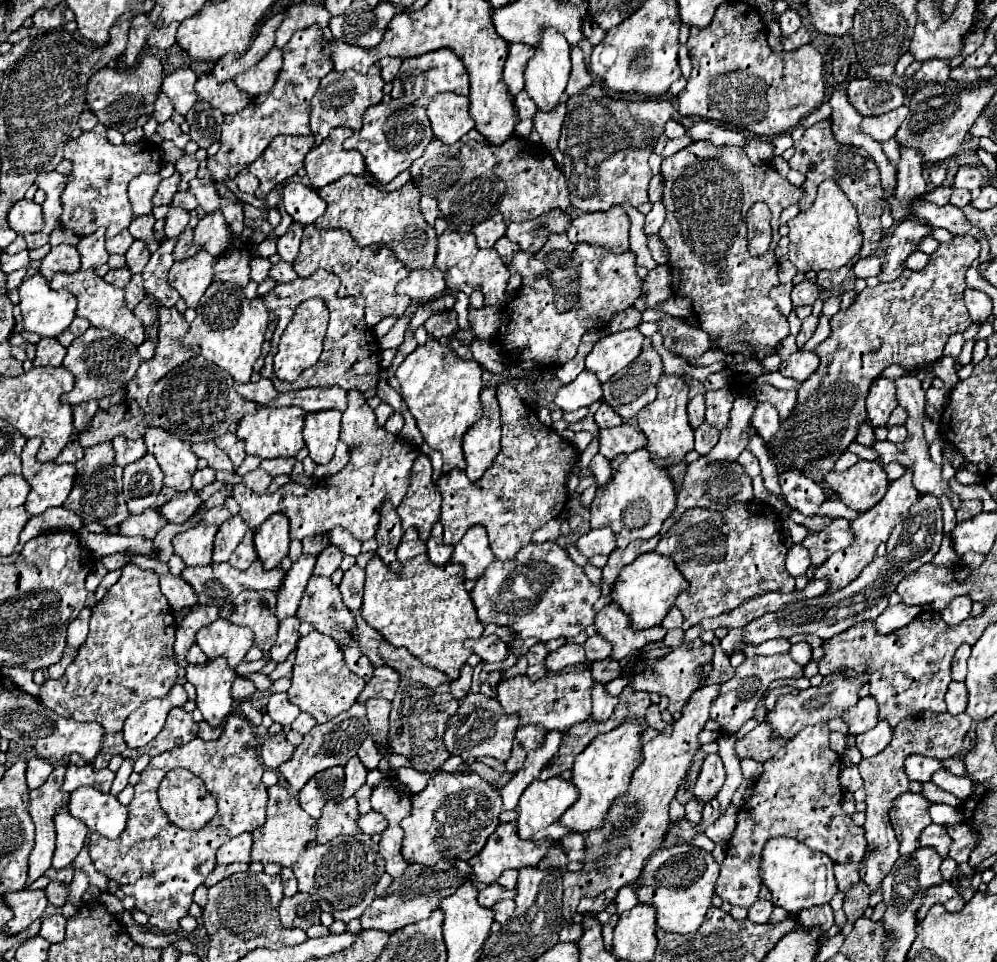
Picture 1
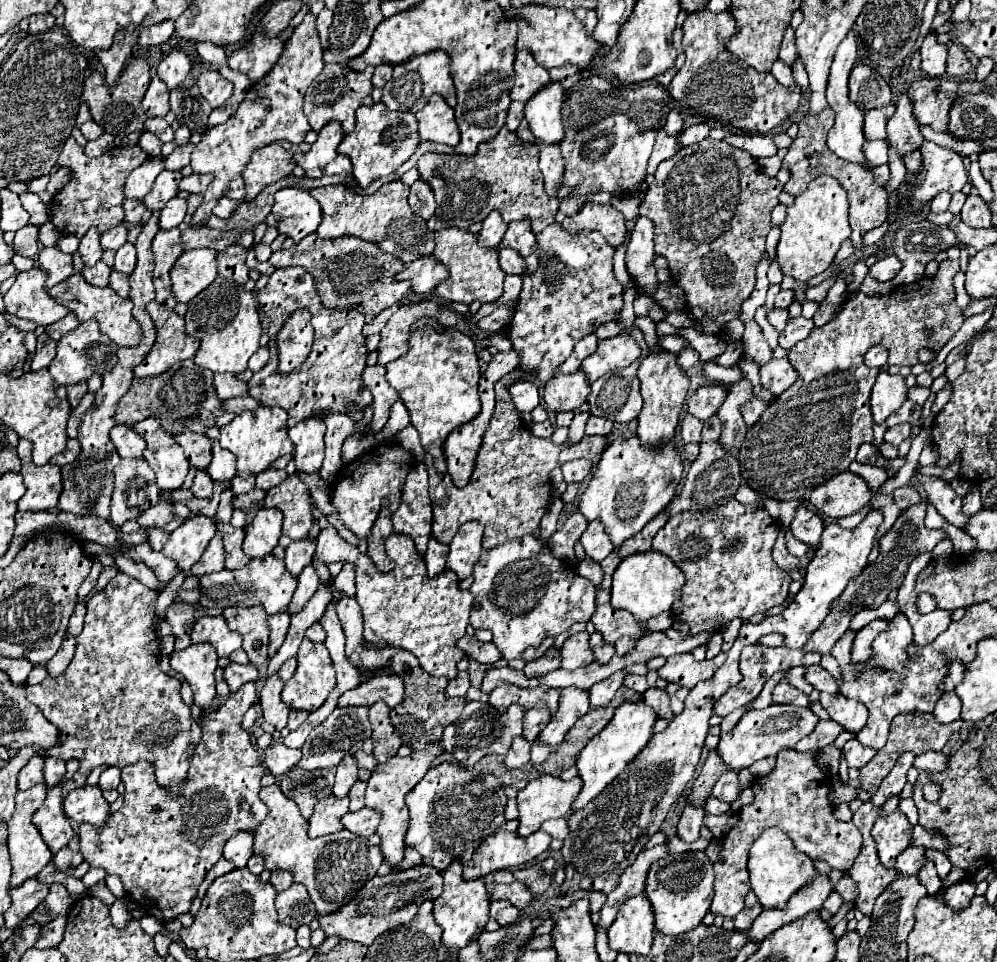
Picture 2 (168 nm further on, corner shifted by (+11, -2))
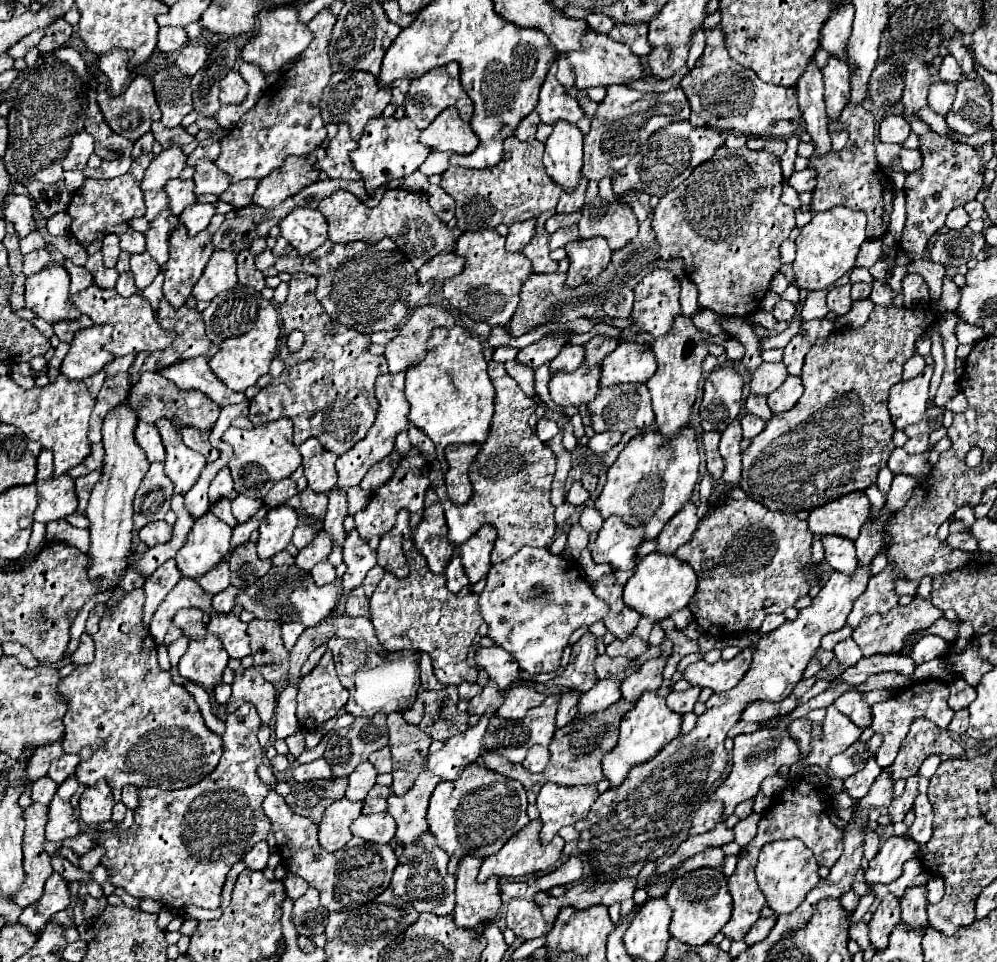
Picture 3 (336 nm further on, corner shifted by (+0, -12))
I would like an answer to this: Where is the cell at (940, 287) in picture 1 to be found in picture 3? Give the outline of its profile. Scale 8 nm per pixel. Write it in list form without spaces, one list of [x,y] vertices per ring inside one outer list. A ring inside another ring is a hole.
[[[876,304],[862,328],[832,332],[828,338],[816,342],[806,354],[800,374],[804,382],[802,398],[792,410],[776,414],[742,454],[740,488],[768,510],[800,512],[824,506],[848,492],[864,490],[874,484],[878,470],[886,466],[894,450],[894,426],[887,407],[889,390],[900,382],[904,362],[916,354],[916,340],[928,334],[936,318],[938,312],[934,306],[908,310]]]

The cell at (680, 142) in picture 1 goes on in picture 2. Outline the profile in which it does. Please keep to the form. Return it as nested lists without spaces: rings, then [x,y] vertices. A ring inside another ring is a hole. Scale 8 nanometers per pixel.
[[[695,124],[695,126],[687,128],[687,130],[681,134],[681,144],[683,144],[683,146],[689,146],[689,144],[695,144],[695,142],[701,142],[703,138],[709,136],[709,130],[711,130],[709,124]]]

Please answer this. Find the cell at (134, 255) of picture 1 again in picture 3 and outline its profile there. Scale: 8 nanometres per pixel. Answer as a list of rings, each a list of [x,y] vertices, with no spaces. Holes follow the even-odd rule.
[[[148,252],[132,254],[130,256],[130,272],[132,272],[134,280],[136,280],[136,286],[142,290],[156,278],[158,264],[156,264],[156,260]]]

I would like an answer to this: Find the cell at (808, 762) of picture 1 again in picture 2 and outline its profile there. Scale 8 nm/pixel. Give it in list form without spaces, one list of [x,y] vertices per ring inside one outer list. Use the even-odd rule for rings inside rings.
[[[779,752],[775,770],[767,776],[755,778],[751,788],[755,792],[755,800],[741,808],[739,822],[723,838],[723,848],[717,862],[713,864],[715,896],[711,912],[721,914],[723,918],[735,918],[745,906],[745,896],[751,890],[747,874],[747,852],[765,828],[779,826],[791,836],[797,850],[805,852],[811,860],[825,860],[831,868],[839,868],[843,872],[853,866],[853,860],[861,850],[861,832],[857,832],[853,824],[833,818],[833,806],[829,804],[829,776],[817,766],[813,752]]]

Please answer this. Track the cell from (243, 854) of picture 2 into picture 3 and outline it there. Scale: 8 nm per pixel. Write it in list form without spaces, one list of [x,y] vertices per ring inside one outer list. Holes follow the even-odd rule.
[[[258,842],[246,856],[244,856],[244,864],[250,868],[250,870],[264,870],[266,868],[266,862],[268,862],[268,856],[270,856],[270,848],[266,842]]]

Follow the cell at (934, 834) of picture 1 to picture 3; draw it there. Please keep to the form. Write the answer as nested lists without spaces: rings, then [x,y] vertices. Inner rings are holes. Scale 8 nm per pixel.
[[[912,886],[906,888],[902,898],[902,922],[908,926],[926,926],[928,922],[928,900],[926,900],[926,886]]]

